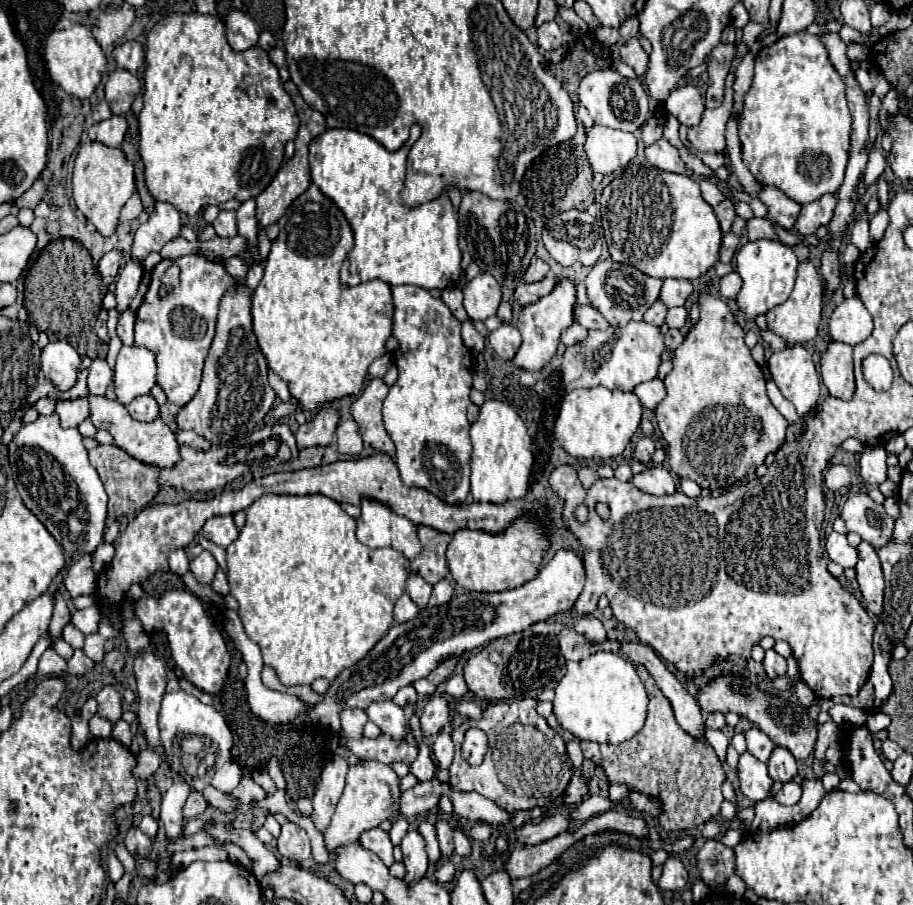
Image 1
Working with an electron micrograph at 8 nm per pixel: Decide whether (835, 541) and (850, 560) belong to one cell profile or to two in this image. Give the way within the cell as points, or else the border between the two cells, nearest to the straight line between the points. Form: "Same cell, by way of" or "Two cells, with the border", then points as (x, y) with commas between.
Same cell, by way of (845, 550)

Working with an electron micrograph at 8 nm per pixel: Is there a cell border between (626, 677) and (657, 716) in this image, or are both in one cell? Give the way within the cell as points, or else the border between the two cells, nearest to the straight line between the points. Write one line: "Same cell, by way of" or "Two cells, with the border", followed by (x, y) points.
Two cells, with the border (601, 745), (621, 744), (636, 736), (644, 727), (649, 700), (644, 683), (638, 676), (635, 665)

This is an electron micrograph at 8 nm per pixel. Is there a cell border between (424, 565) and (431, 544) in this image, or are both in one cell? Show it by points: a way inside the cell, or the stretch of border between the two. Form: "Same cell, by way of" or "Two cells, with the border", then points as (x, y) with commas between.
Same cell, by way of (424, 555)

